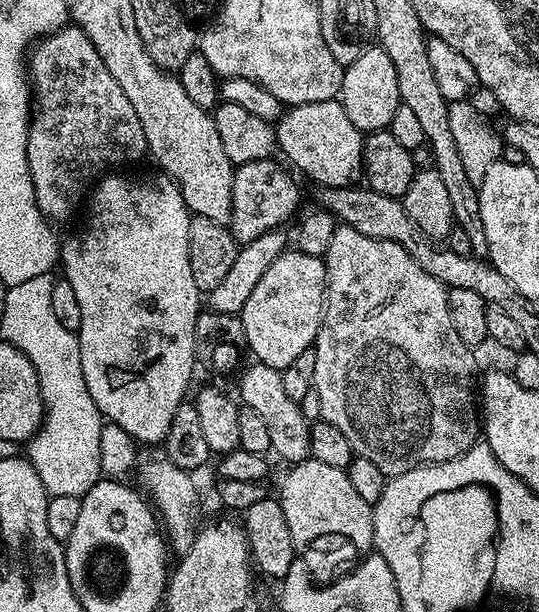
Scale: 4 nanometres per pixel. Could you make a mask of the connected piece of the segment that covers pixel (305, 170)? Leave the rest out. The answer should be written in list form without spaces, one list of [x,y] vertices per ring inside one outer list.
[[[340,100],[303,103],[286,108],[275,123],[275,128],[277,149],[285,152],[284,160],[298,174],[301,172],[303,176],[317,181],[318,186],[350,187],[356,182],[353,181],[356,177],[358,180],[362,176],[361,159],[365,137],[355,127],[355,123],[351,123]]]

